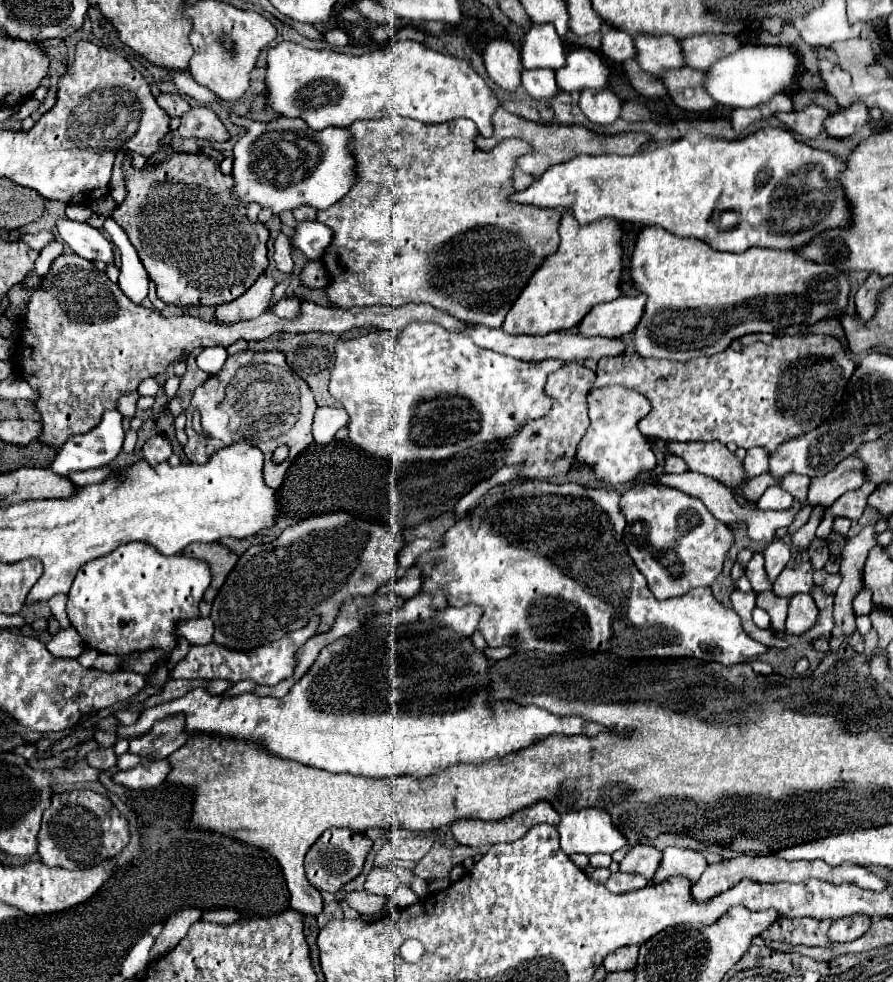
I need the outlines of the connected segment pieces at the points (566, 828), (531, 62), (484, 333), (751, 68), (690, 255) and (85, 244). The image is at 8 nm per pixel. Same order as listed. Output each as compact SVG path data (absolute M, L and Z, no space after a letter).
M596 808L562 814L558 832L560 846L568 856L576 852L584 852L588 856L596 852L614 854L626 846L624 834L614 826L610 816Z
M532 24L522 44L522 66L524 68L552 68L564 66L564 40L556 34L552 24Z
M486 326L468 328L466 336L470 336L478 346L492 348L494 352L518 358L518 360L546 360L546 358L560 358L564 362L584 362L586 358L600 360L602 356L618 356L624 352L624 342L620 338L604 338L604 336L582 336L582 334L568 334L568 332L550 332L544 336L528 336L528 334L508 334L504 330L494 330Z
M740 46L736 52L716 60L704 72L704 88L716 104L730 108L754 108L768 102L774 94L786 92L796 84L798 54L794 48L784 46Z
M648 226L640 232L630 262L630 274L634 286L648 294L646 312L634 332L636 352L646 358L670 358L680 362L726 350L734 338L752 332L770 332L778 336L800 334L804 328L844 312L850 294L848 274L840 270L836 274L834 264L816 264L792 250L750 248L742 254L718 252L698 238L680 238L658 226Z
M58 220L56 226L60 238L82 258L100 260L104 264L114 264L114 246L112 242L96 228L80 224L74 220Z

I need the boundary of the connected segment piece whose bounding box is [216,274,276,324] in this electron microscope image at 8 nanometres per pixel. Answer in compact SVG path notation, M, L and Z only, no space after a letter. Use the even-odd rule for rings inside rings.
M262 274L254 282L254 286L250 286L248 292L242 294L242 298L218 306L216 322L218 324L230 324L230 322L240 322L240 320L264 314L268 310L270 300L272 300L274 286L276 286L276 280L272 276Z

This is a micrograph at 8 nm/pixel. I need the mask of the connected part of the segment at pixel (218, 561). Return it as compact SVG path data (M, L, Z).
M196 542L196 544L190 544L184 554L192 556L192 558L202 558L202 560L208 560L210 562L210 568L212 568L212 584L210 588L206 590L204 594L204 600L206 602L212 602L218 594L218 590L222 588L224 580L228 578L228 574L234 570L236 562L238 562L238 554L232 552L230 548L226 548L224 544L220 542Z

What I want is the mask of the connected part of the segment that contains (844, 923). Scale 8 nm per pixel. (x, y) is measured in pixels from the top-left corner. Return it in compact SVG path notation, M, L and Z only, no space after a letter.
M854 914L850 918L838 918L830 928L830 940L836 942L850 942L860 938L870 928L870 918L866 914Z

